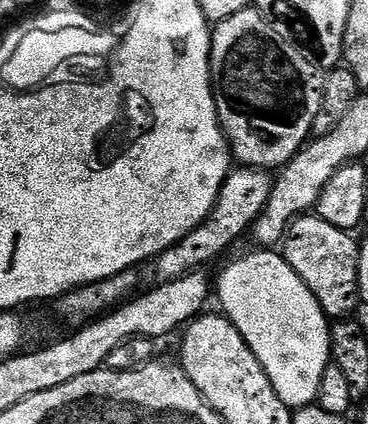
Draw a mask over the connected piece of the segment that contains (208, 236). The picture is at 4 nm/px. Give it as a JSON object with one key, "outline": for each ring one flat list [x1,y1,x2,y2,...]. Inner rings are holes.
{"outline":[[238,166,226,177,224,186,220,186,220,194,214,203,214,209,189,232,180,242,176,242,168,250,155,256,152,261,155,281,158,284,172,282,176,278,184,278,184,274,205,269,205,264,218,260,242,235,249,233,260,218,260,214,268,206,268,198,274,189,275,177,265,168,248,168]]}

